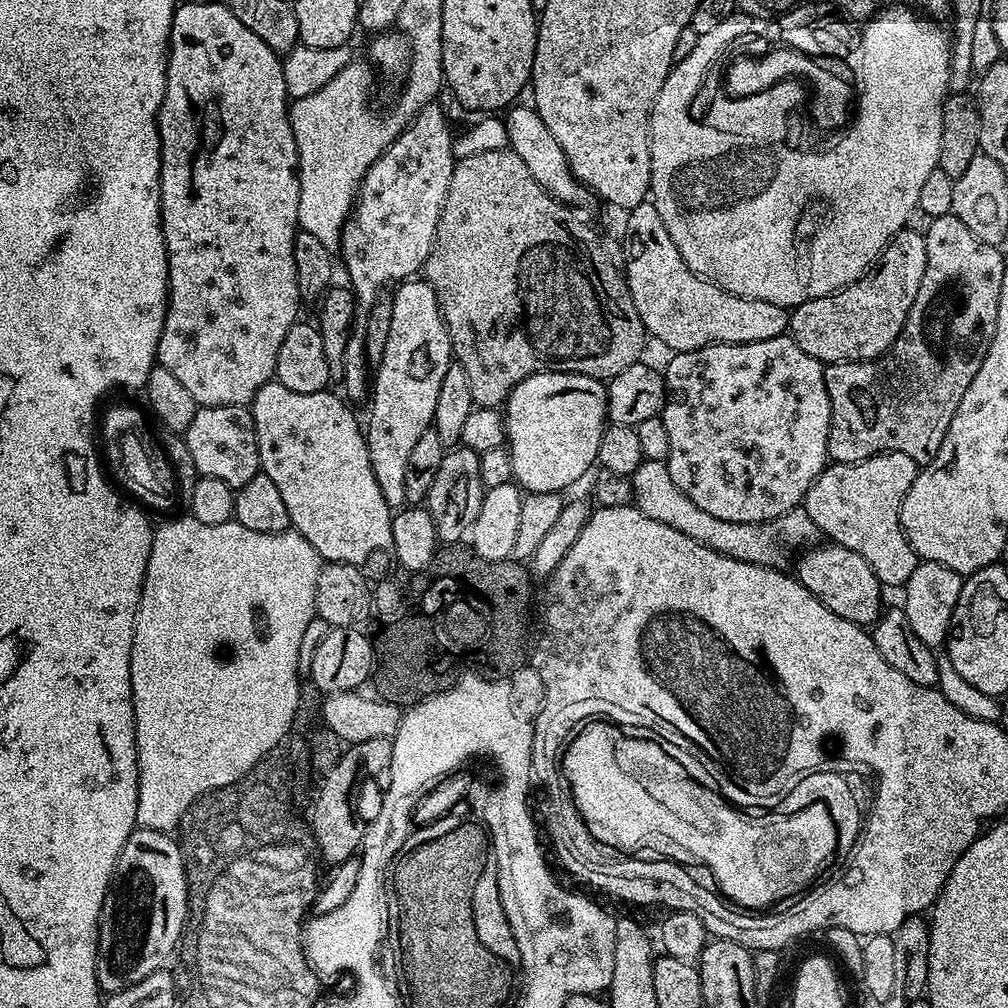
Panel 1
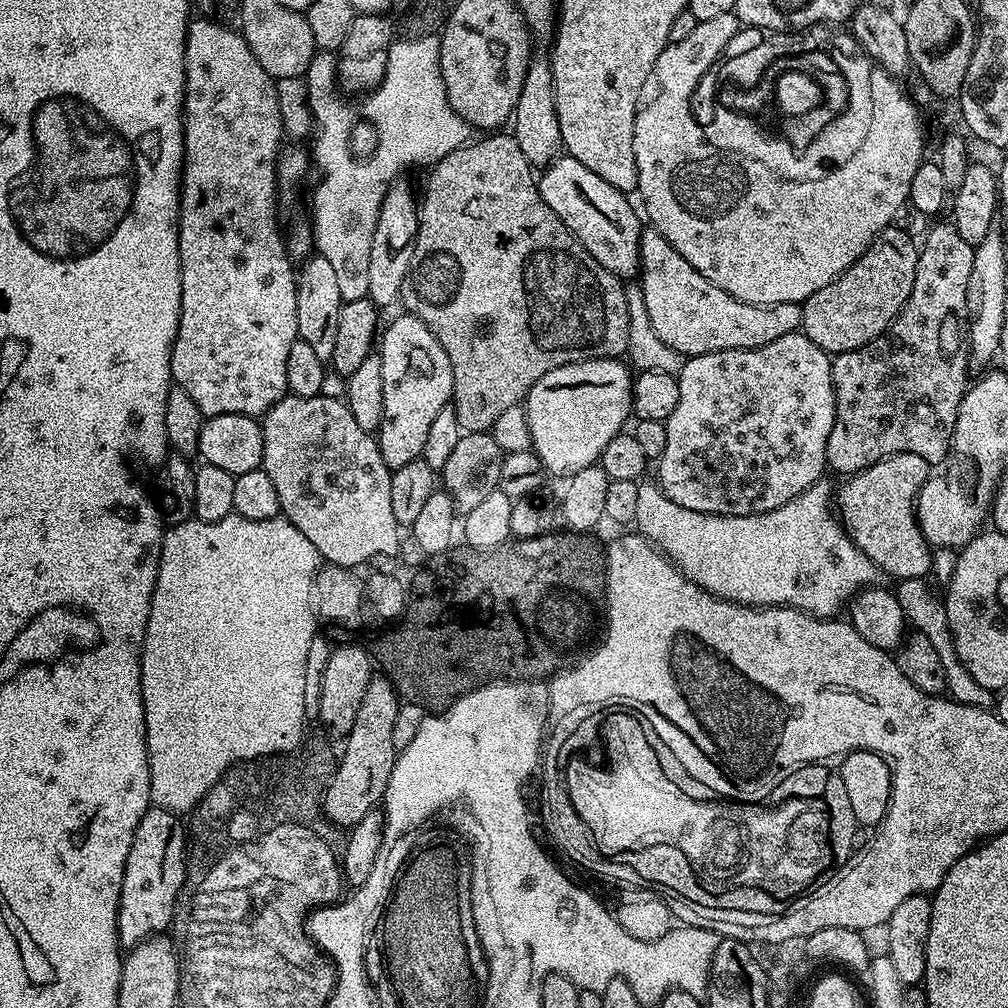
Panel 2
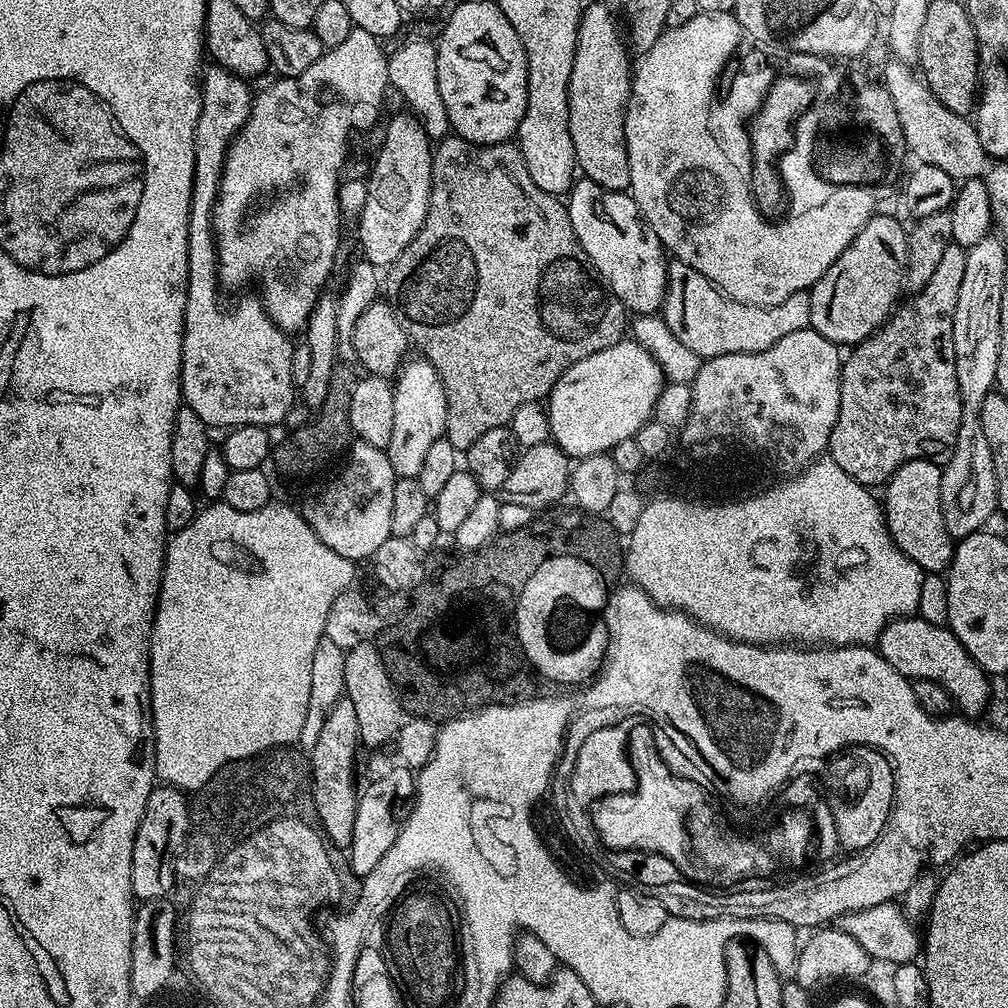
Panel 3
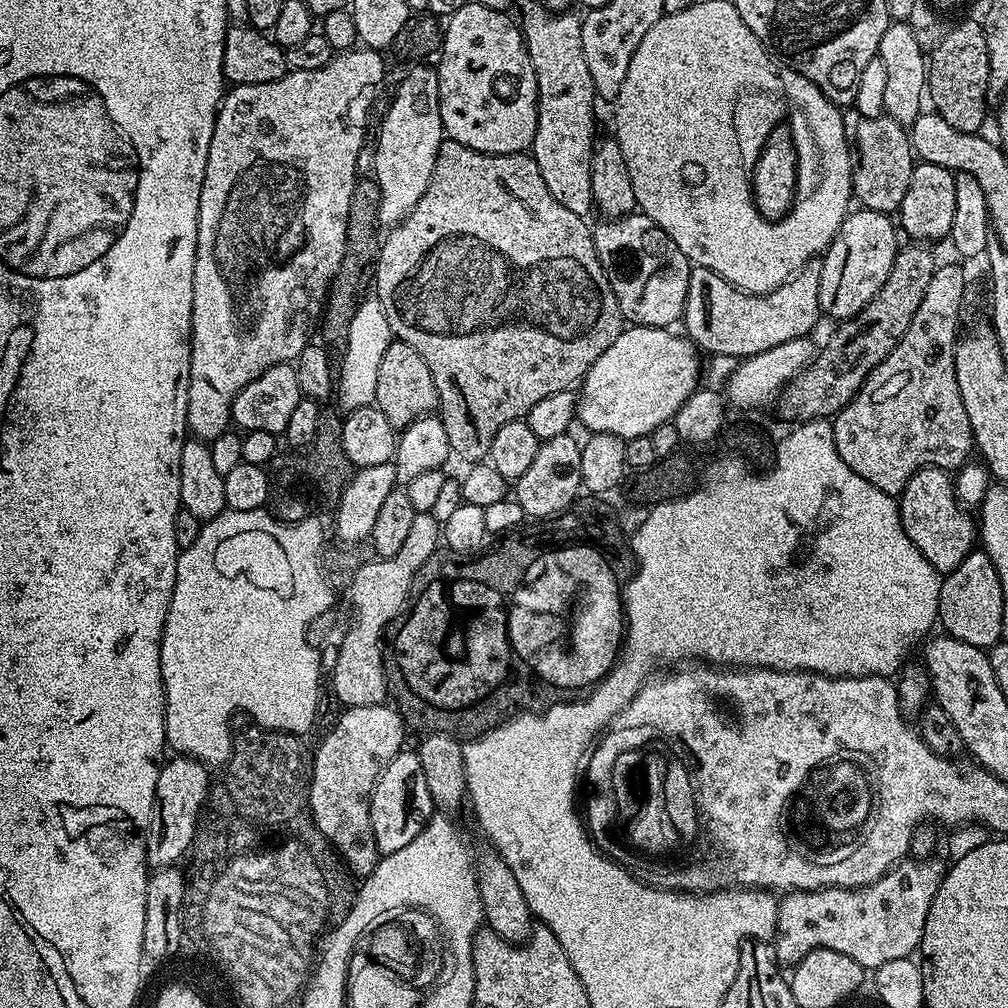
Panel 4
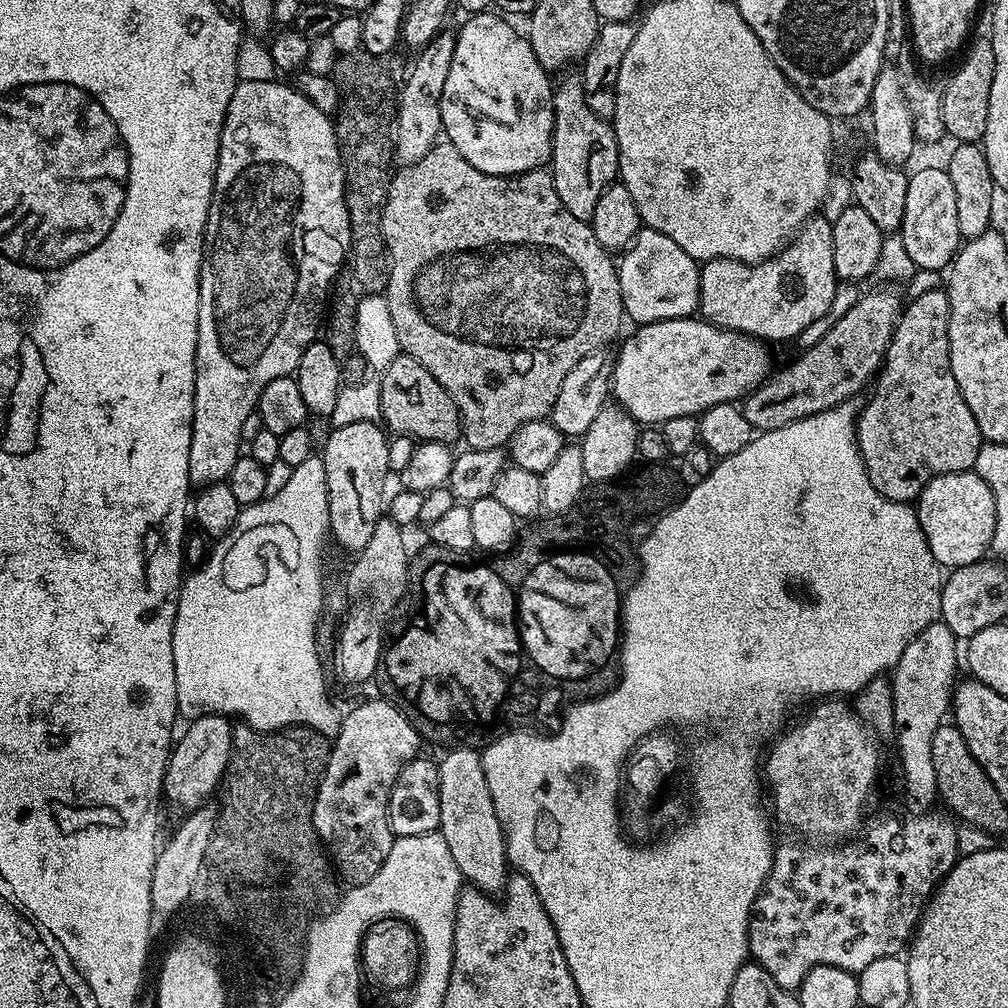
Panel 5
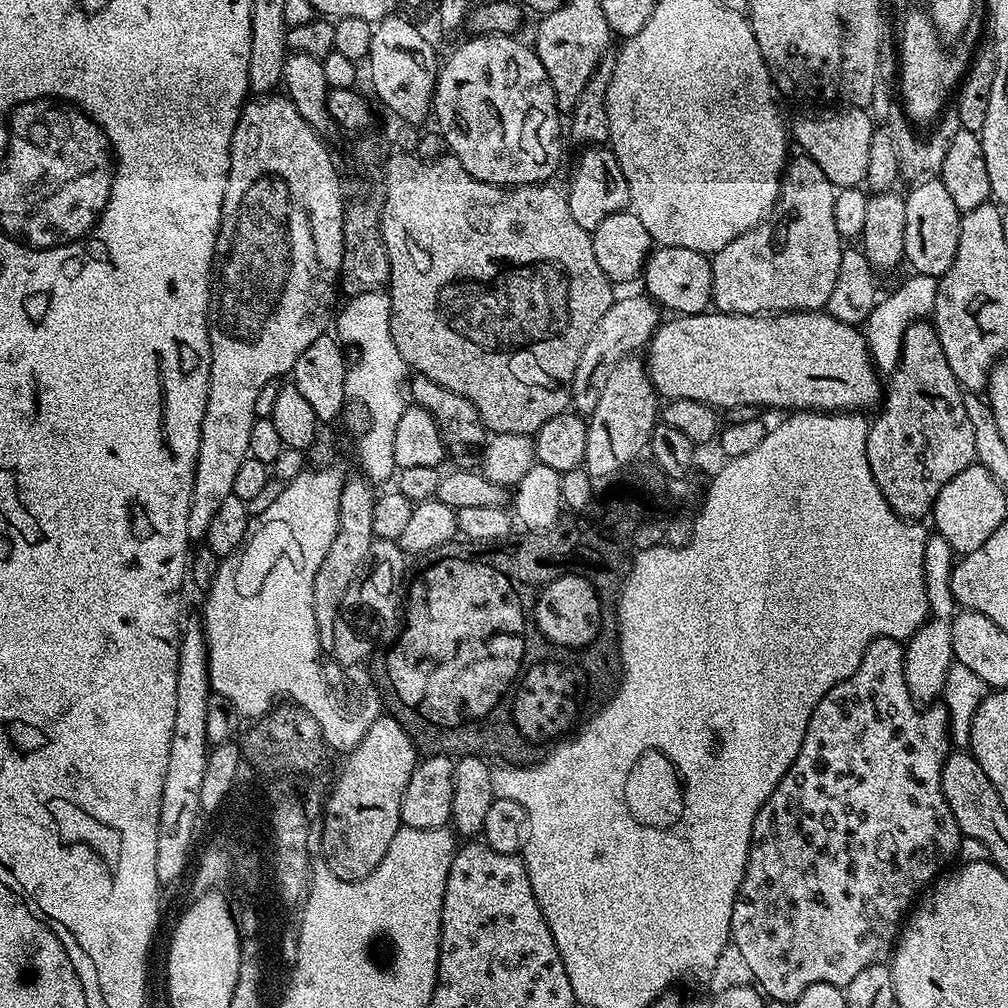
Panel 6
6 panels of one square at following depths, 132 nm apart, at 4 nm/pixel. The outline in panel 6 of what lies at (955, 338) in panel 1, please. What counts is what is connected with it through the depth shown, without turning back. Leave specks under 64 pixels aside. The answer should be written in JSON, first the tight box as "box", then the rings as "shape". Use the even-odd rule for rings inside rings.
{"box":[866,319,977,521],"shape":[[[927,319],[914,322],[908,327],[902,338],[900,365],[887,377],[886,387],[882,392],[882,403],[878,408],[880,413],[877,414],[876,421],[873,419],[869,423],[868,437],[866,438],[866,458],[870,462],[874,482],[878,486],[878,490],[882,490],[882,498],[886,498],[888,505],[905,520],[919,521],[921,518],[927,517],[931,513],[932,507],[936,505],[936,499],[942,490],[942,486],[946,486],[946,482],[950,482],[950,478],[954,478],[954,474],[962,474],[962,470],[966,470],[972,464],[977,463],[976,451],[974,450],[974,426],[970,426],[970,418],[966,415],[964,398],[965,393],[962,391],[959,382],[954,378],[954,370],[950,370],[950,366],[946,362],[946,354],[942,354],[942,342],[938,342],[935,324]]]}

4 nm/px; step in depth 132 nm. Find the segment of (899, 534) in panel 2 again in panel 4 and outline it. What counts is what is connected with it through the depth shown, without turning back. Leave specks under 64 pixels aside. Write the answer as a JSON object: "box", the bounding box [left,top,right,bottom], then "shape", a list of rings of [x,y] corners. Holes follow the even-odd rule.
{"box":[898,469,978,572],"shape":[[[945,469],[918,470],[900,491],[898,503],[906,538],[910,538],[910,542],[922,550],[922,558],[926,558],[926,562],[930,562],[937,572],[953,572],[973,552],[978,540],[977,521],[973,513],[957,500],[953,477]]]}

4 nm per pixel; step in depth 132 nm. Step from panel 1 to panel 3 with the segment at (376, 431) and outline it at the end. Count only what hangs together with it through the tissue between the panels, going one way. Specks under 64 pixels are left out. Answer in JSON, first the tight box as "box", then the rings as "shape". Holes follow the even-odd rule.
{"box":[387,358,448,477],"shape":[[[423,358],[405,359],[394,377],[394,430],[390,430],[387,446],[390,466],[396,477],[419,477],[426,453],[434,442],[445,439],[448,431],[448,411],[446,410],[446,390],[438,370]]]}

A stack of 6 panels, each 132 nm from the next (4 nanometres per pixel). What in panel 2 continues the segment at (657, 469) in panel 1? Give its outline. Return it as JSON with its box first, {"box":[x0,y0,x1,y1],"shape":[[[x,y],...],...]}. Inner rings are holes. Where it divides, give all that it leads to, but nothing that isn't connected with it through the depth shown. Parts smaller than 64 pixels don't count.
{"box":[634,482,878,618],"shape":[[[640,482],[637,486],[638,508],[634,524],[645,532],[641,533],[649,541],[658,545],[659,551],[675,564],[687,580],[692,580],[699,588],[706,589],[720,600],[729,600],[750,608],[787,606],[799,608],[809,616],[832,618],[856,593],[877,583],[878,569],[865,552],[854,546],[845,532],[833,508],[833,485],[824,483],[811,484],[802,494],[798,494],[798,498],[766,514],[715,516],[698,510],[686,510],[686,506],[670,502],[659,483]]]}

